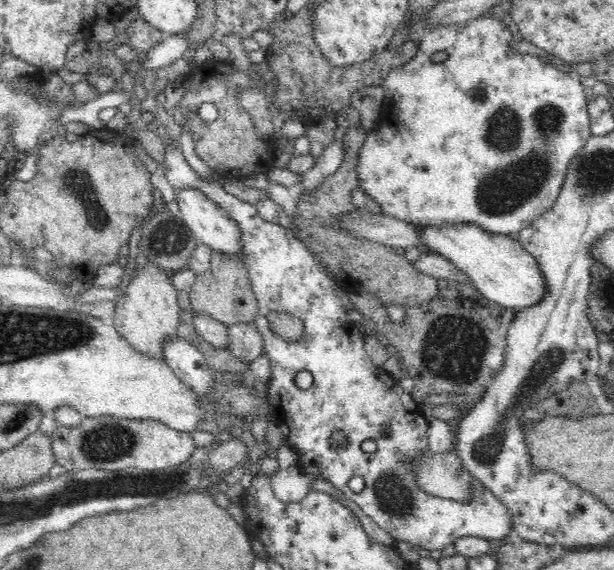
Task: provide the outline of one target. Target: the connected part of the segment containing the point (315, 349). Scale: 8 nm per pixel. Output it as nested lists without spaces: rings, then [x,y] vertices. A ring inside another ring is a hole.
[[[166,147],[165,162],[162,167],[170,184],[177,189],[193,187],[203,191],[209,199],[221,205],[226,213],[237,223],[242,234],[242,253],[244,263],[250,276],[250,284],[258,302],[258,316],[254,324],[263,338],[263,353],[270,360],[272,375],[267,383],[267,399],[270,404],[270,420],[273,421],[285,435],[284,442],[298,452],[296,467],[303,474],[312,474],[322,478],[341,490],[341,494],[355,502],[377,526],[387,531],[395,541],[410,542],[418,549],[442,550],[449,544],[454,544],[463,537],[479,537],[482,539],[506,539],[513,530],[512,516],[508,508],[480,481],[471,482],[471,500],[459,502],[449,498],[441,498],[427,494],[417,486],[414,473],[410,471],[410,456],[418,456],[430,450],[428,442],[429,422],[422,414],[420,404],[411,399],[410,394],[399,386],[395,380],[382,368],[373,365],[369,354],[363,349],[364,336],[360,327],[351,321],[348,310],[341,299],[342,289],[333,279],[331,273],[321,266],[307,245],[299,240],[293,229],[285,228],[278,222],[263,220],[257,212],[256,205],[245,202],[237,196],[227,193],[221,184],[209,183],[202,179],[191,167],[183,151],[177,147]],[[270,312],[287,313],[303,321],[304,335],[299,342],[287,342],[270,328],[267,316]],[[301,371],[309,371],[313,375],[313,383],[307,389],[295,385],[295,377]],[[391,423],[391,433],[383,434],[383,425]],[[343,430],[349,443],[346,448],[333,449],[331,433]],[[372,440],[377,443],[373,453],[363,451],[363,442]],[[353,476],[361,476],[365,489],[355,493],[349,489],[347,482]]]

